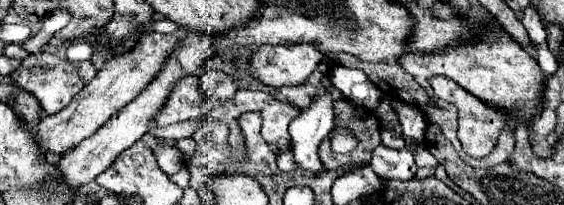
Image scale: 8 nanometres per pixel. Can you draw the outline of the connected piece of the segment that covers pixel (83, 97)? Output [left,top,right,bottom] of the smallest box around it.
[35,32,177,158]

